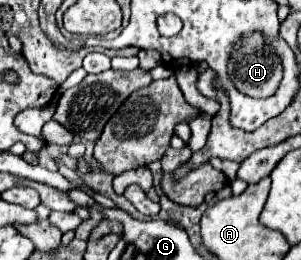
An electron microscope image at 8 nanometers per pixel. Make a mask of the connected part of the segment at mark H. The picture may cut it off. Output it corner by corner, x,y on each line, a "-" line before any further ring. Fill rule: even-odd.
250,34
228,62
228,78
242,94
266,98
282,80
282,62
262,34

